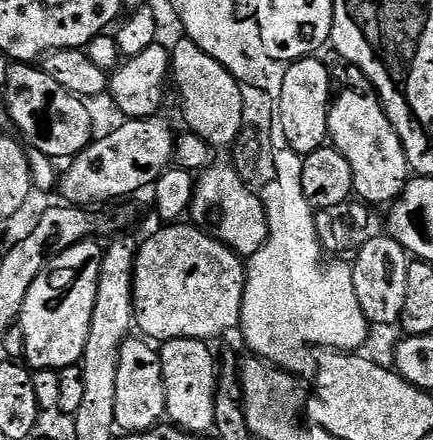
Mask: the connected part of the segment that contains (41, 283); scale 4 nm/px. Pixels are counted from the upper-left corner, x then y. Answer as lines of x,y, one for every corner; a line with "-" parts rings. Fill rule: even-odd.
94,238
82,240
68,247
58,256
51,257
29,287
27,297
24,298
20,325
24,330
26,346
24,360
31,369
73,368
83,359
89,327
92,324
93,307
96,306
97,283
100,282
104,253
103,245
100,246
97,242
99,241

